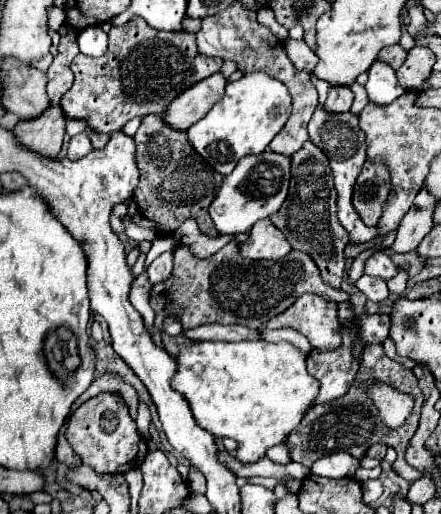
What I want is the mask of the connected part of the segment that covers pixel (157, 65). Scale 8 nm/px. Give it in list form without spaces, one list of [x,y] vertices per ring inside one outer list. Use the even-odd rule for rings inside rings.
[[[134,17],[122,27],[112,27],[108,37],[108,51],[100,59],[82,53],[74,57],[72,71],[76,79],[60,101],[68,119],[84,119],[96,133],[110,135],[134,117],[164,113],[174,97],[218,73],[222,65],[218,57],[204,57],[196,51],[196,35],[186,31],[158,31],[140,17]]]

